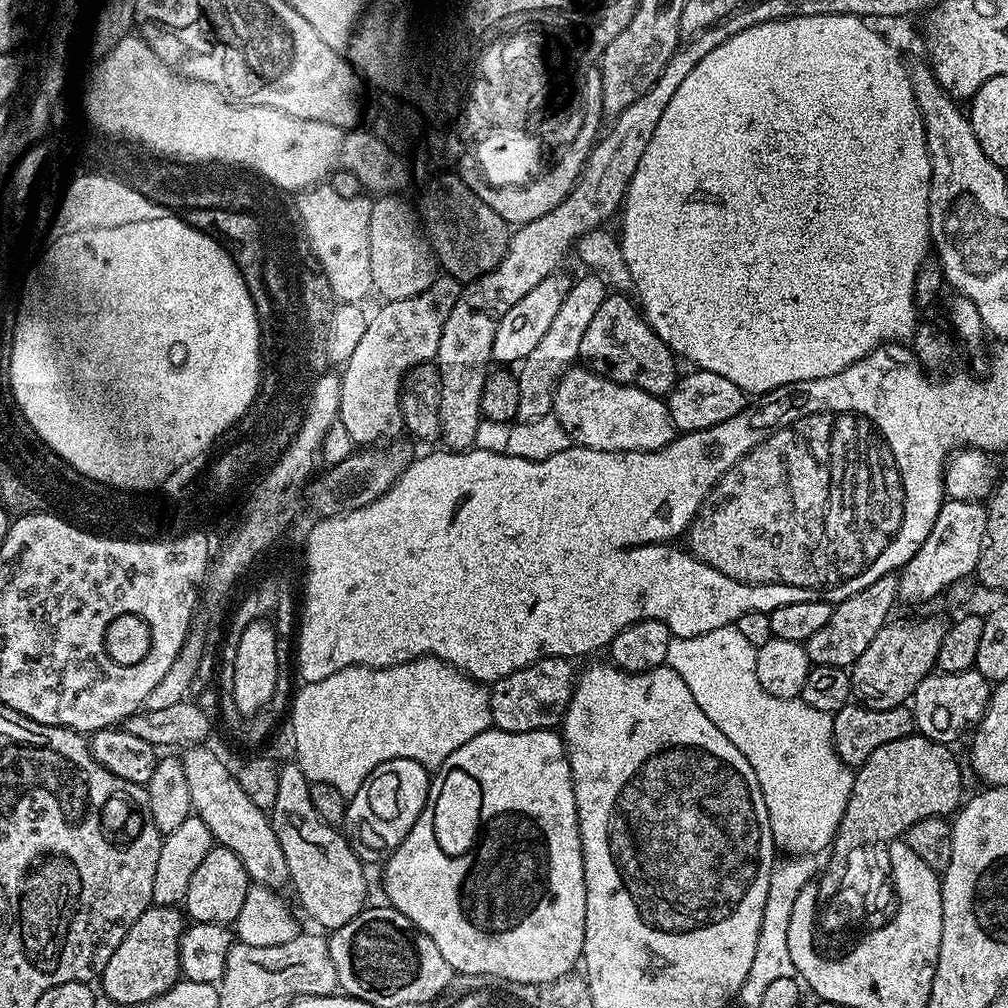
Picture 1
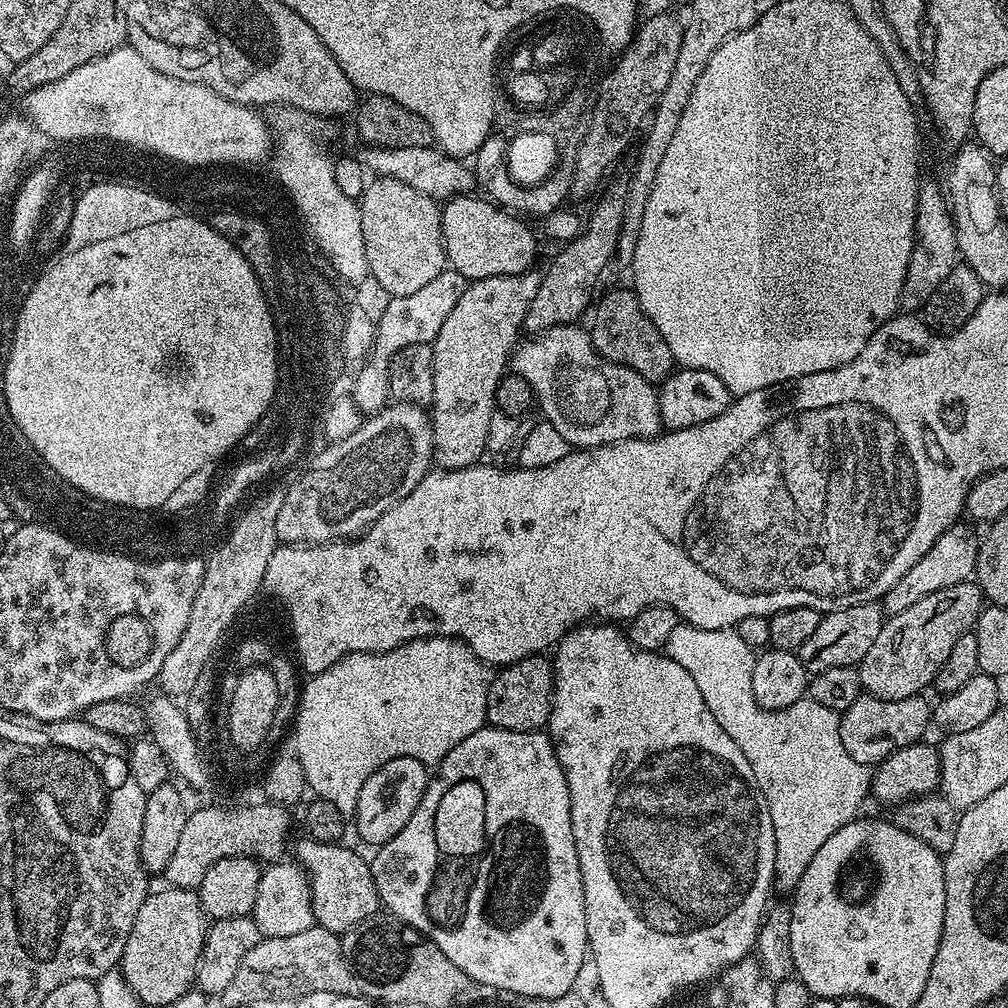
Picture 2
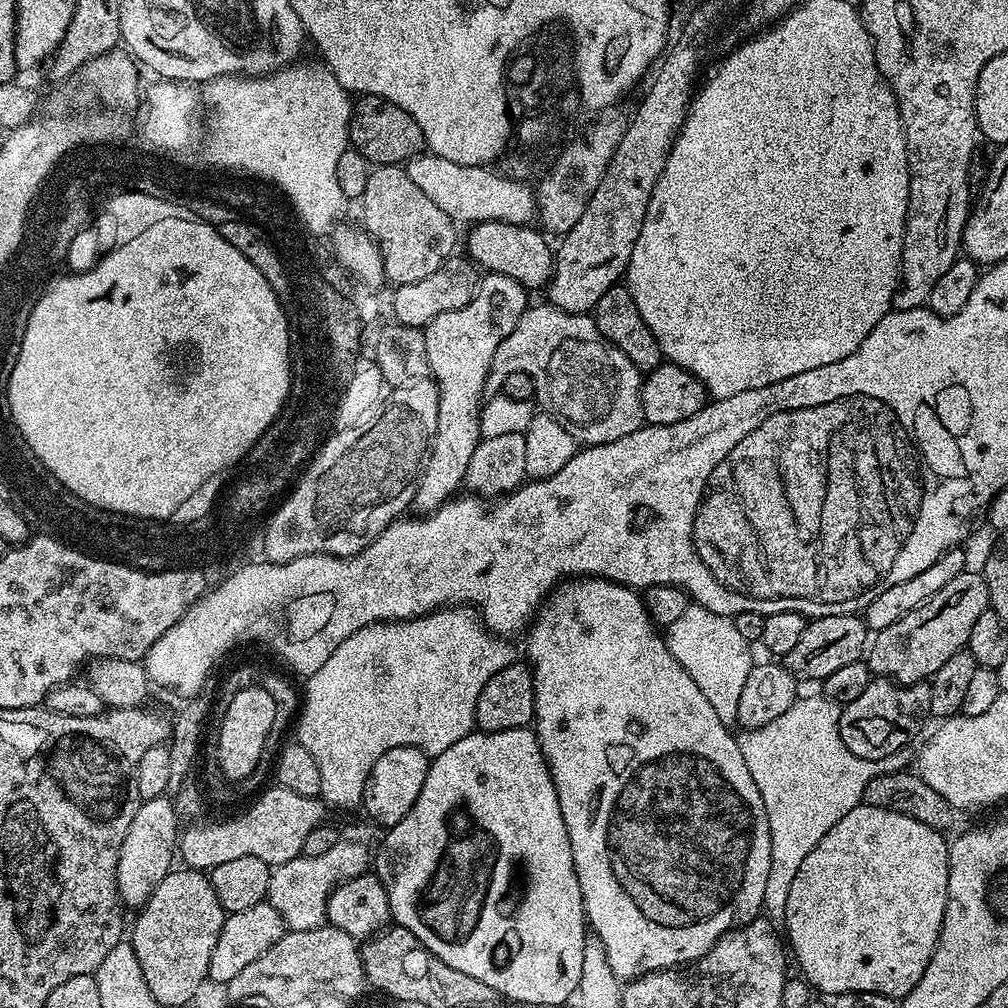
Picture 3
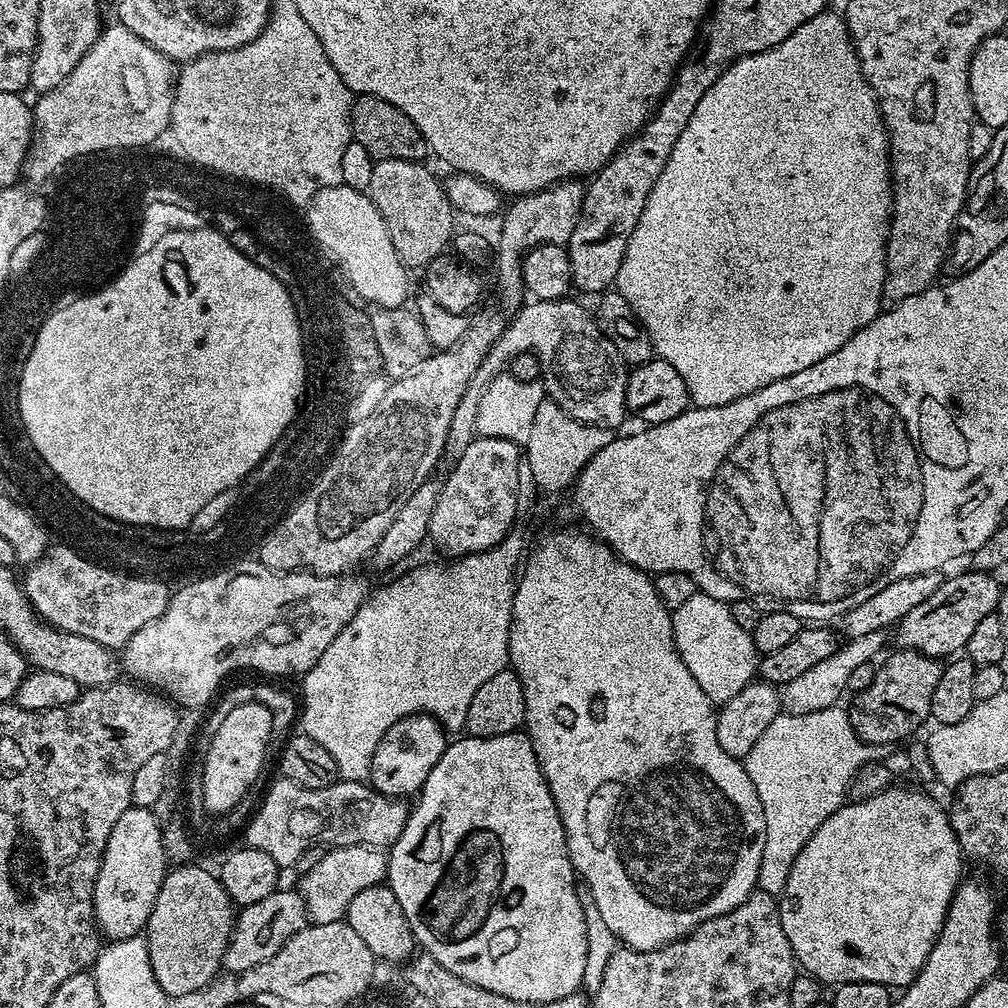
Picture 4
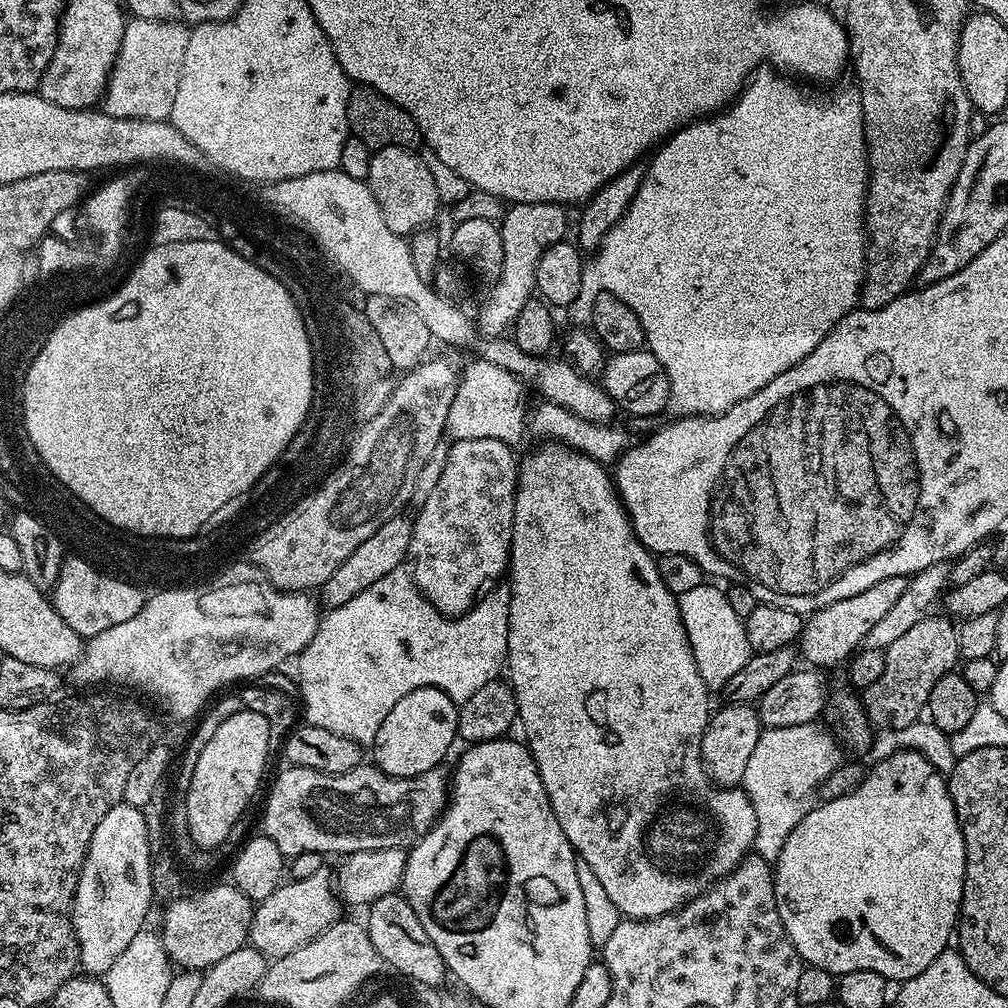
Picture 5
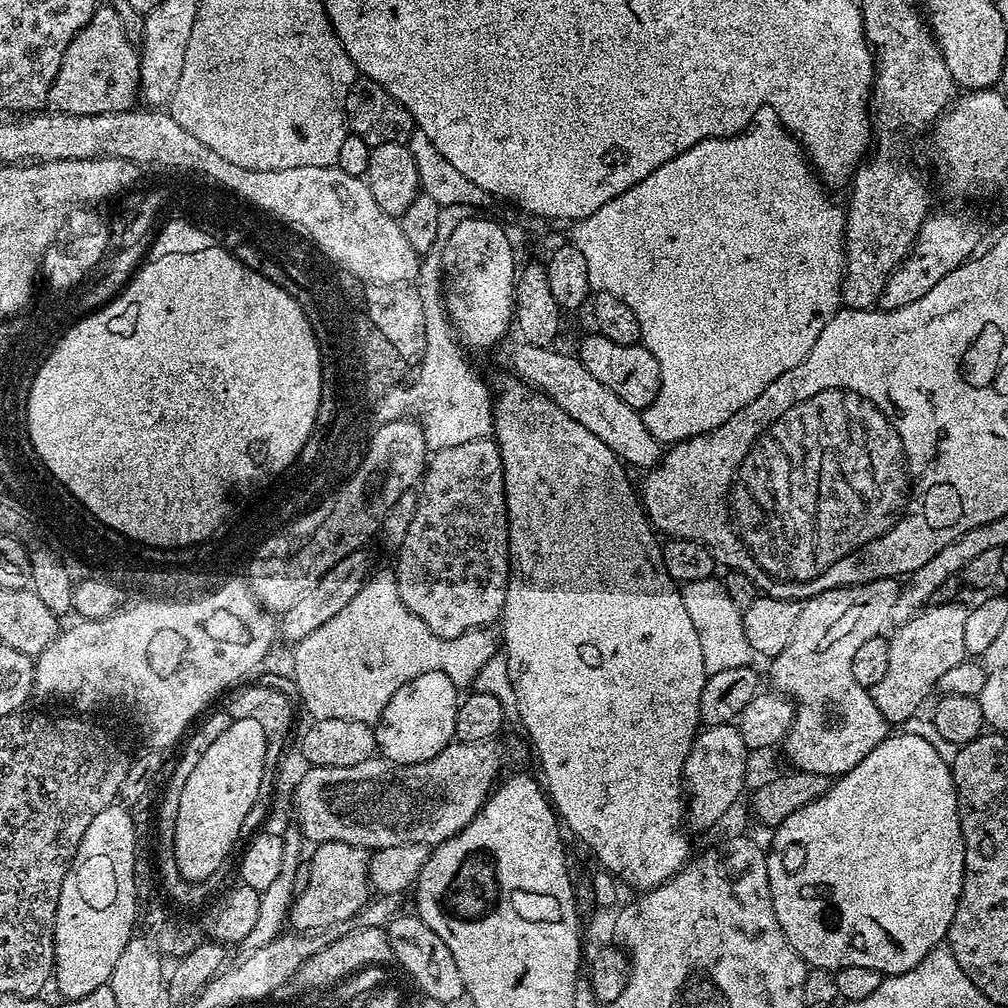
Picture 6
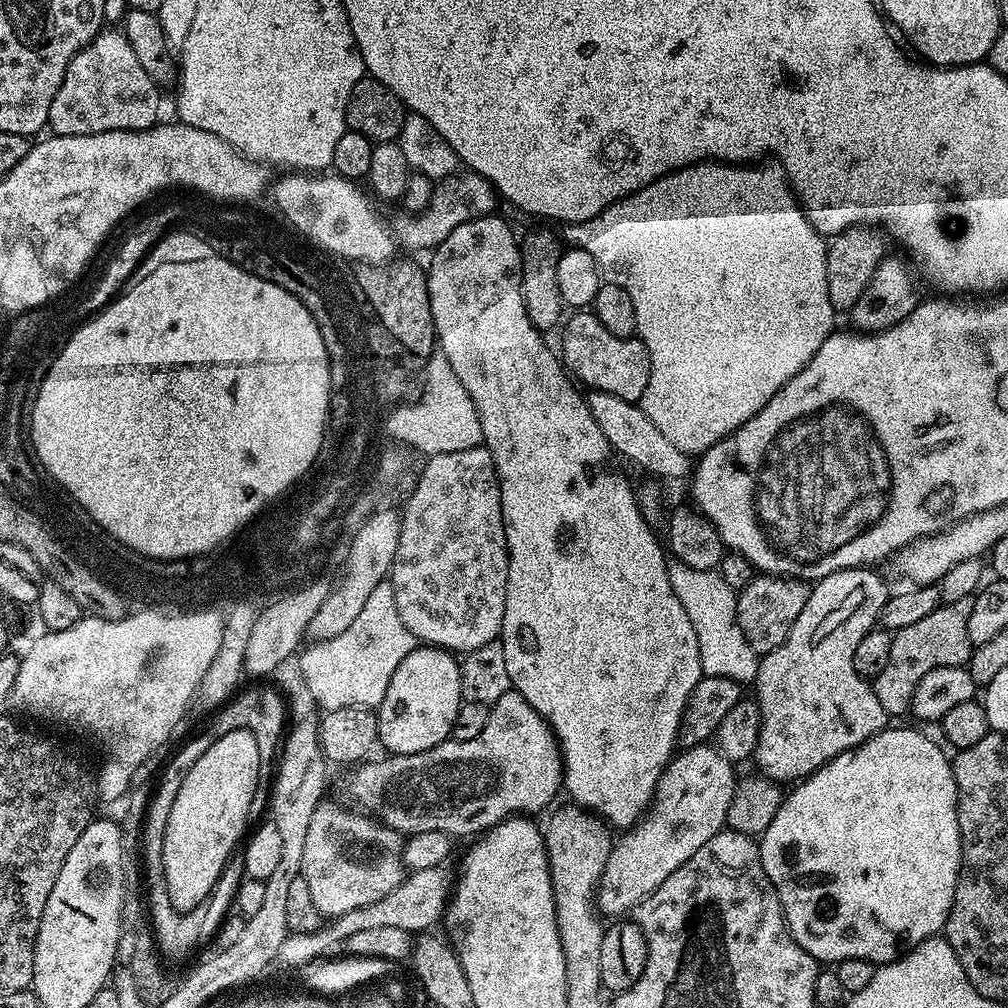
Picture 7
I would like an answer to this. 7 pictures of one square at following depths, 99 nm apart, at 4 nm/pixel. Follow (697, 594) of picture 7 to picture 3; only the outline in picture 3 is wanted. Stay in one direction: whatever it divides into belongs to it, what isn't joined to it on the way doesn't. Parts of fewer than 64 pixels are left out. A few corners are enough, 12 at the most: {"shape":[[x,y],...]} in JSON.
{"shape":[[701,604],[666,628],[670,654],[722,723],[754,667],[732,617]]}

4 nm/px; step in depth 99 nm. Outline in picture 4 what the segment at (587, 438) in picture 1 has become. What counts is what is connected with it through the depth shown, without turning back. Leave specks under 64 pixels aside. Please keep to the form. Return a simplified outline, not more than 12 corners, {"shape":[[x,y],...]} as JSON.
{"shape":[[572,299],[509,319],[450,418],[445,465],[477,439],[478,402],[523,352],[547,399],[619,429],[629,365]]}

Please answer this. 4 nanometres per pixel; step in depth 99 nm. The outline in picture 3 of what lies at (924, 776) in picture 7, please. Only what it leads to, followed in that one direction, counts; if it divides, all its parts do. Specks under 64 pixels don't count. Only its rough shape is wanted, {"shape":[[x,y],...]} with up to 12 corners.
{"shape":[[861,802],[783,923],[803,979],[902,998],[948,901],[941,833]]}

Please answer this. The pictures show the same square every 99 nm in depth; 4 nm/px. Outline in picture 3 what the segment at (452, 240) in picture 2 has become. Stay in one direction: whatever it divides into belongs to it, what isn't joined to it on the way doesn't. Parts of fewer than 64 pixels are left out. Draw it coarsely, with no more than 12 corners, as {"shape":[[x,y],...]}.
{"shape":[[527,224],[471,225],[467,255],[485,273],[543,289],[554,248]]}

